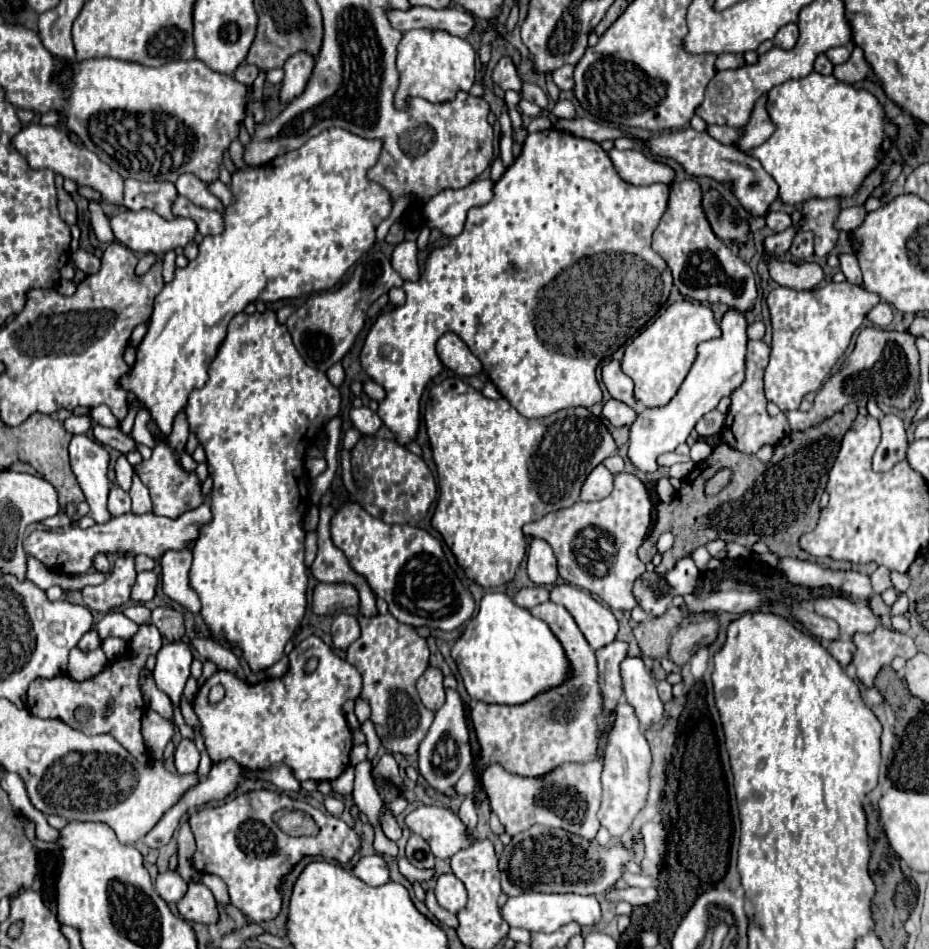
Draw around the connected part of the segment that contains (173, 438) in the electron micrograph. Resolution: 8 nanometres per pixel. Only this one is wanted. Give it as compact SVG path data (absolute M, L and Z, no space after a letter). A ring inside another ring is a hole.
M181 412L175 422L173 422L173 432L171 436L167 438L169 446L175 450L175 452L183 452L185 450L185 444L187 444L187 438L189 438L189 424L185 420L185 412Z

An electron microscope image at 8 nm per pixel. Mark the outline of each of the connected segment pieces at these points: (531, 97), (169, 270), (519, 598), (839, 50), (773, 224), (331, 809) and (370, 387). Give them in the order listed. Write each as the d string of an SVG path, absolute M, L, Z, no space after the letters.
M523 82L523 86L521 86L521 98L537 104L539 108L545 108L545 106L547 106L547 96L545 96L545 92L543 92L539 86L529 84L529 82Z
M174 250L168 251L163 257L162 276L165 284L173 280L176 270L175 259L177 255Z
M533 586L533 588L523 588L517 592L515 596L515 602L521 606L521 608L527 608L531 610L533 606L541 604L541 602L547 602L549 600L549 590L545 586Z
M837 46L837 48L827 50L825 54L827 54L827 58L829 58L833 64L843 64L843 62L847 62L847 60L849 60L851 50L847 52L847 48L845 48L845 46Z
M769 212L767 218L765 218L767 226L773 230L773 232L783 232L785 228L789 228L793 222L791 222L791 216L785 214L785 212Z
M336 794L326 796L324 799L324 806L331 815L337 817L340 816L345 809L343 797Z
M373 380L365 382L365 392L367 392L367 396L371 400L377 400L377 402L381 402L385 398L385 390L377 382L373 382Z

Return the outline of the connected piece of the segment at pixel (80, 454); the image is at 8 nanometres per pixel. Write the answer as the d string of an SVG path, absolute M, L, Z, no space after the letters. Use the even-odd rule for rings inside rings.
M73 436L67 450L71 470L77 476L79 486L91 506L91 516L97 524L107 522L111 518L111 514L107 512L107 494L111 486L107 478L109 452L105 450L105 446L87 436Z

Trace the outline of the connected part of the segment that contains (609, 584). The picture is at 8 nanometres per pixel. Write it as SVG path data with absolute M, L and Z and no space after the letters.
M615 474L615 486L613 492L599 500L599 502L575 502L569 508L551 512L543 516L537 522L529 522L523 526L523 534L531 538L541 538L551 544L555 558L557 558L557 568L559 576L567 580L569 584L583 588L591 592L593 596L599 596L609 608L613 610L633 610L637 606L637 598L633 596L633 584L641 578L645 572L643 562L637 558L637 548L645 540L649 526L651 526L651 516L653 516L653 502L651 496L645 488L645 484L635 476L635 474Z

